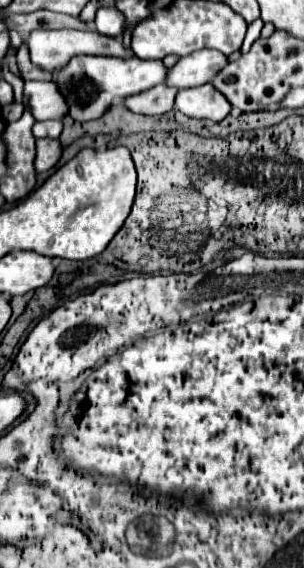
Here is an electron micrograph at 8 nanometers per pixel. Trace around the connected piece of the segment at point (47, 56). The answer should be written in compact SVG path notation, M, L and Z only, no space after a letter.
M35 30L27 38L31 62L47 72L61 70L61 66L67 66L73 56L79 54L93 54L93 56L117 56L117 58L129 58L133 52L131 48L125 48L119 38L107 38L105 34L97 34L95 30Z

